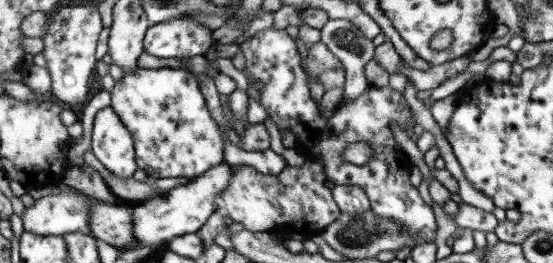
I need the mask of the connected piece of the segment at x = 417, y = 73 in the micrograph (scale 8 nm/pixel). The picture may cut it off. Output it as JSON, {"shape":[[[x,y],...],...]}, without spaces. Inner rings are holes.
{"shape":[[[463,56],[429,67],[427,70],[417,70],[406,65],[403,66],[401,74],[408,78],[416,90],[431,90],[437,88],[447,78],[461,74],[469,62],[469,56]]]}

